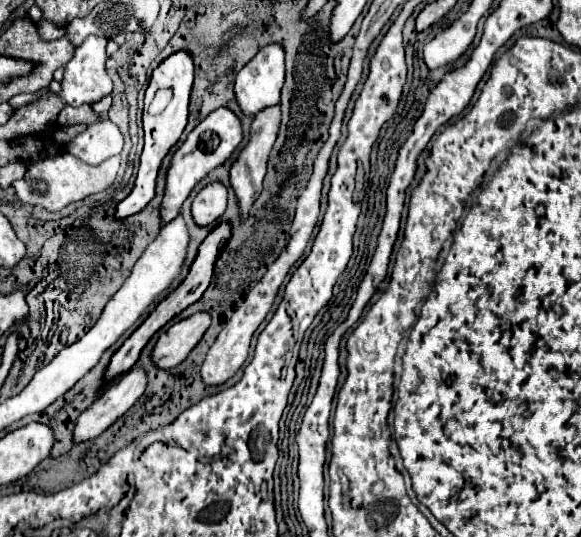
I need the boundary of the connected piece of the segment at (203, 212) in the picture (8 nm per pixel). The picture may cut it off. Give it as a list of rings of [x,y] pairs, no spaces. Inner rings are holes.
[[[213,181],[197,193],[191,211],[197,225],[209,225],[223,215],[225,207],[227,207],[227,187],[221,181]]]

